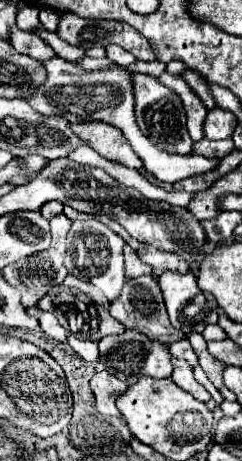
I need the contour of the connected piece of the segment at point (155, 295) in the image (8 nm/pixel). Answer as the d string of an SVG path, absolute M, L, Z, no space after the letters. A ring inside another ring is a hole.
M150 275L132 279L124 285L122 295L110 305L110 315L114 319L118 319L122 325L126 325L128 329L138 329L140 333L144 333L148 339L158 341L162 345L166 343L174 343L180 339L186 339L186 335L182 335L182 331L178 331L176 327L172 327L168 313L166 313L166 305L164 305L164 297L162 297L162 289L158 285L158 281Z

